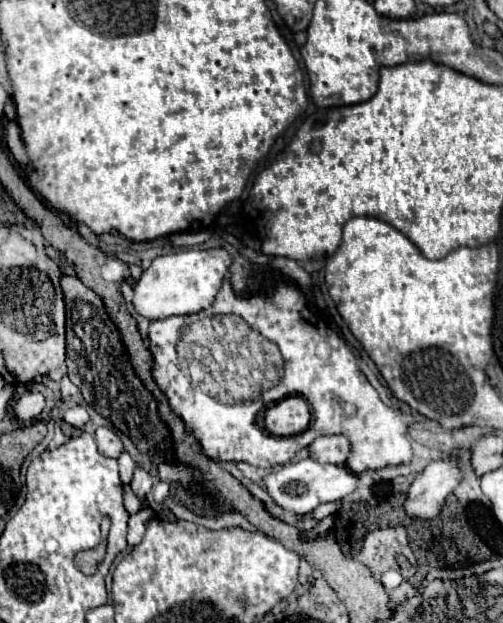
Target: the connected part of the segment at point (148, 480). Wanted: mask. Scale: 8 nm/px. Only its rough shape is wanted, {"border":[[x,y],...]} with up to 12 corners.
{"border":[[135,467],[131,489],[145,499],[153,489],[153,477],[143,467]]}

